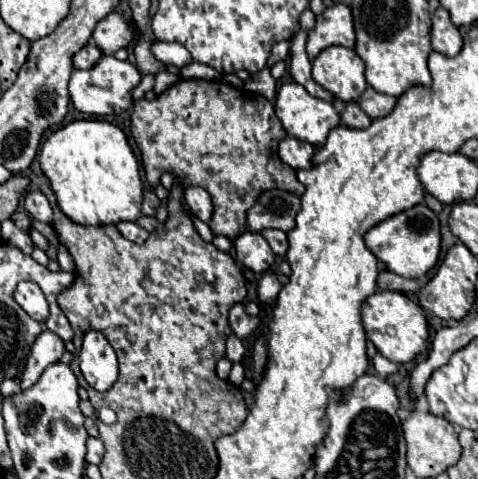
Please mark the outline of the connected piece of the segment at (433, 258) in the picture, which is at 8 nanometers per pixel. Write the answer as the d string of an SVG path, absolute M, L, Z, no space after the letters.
M424 204L394 214L376 224L364 234L366 248L386 264L386 270L402 278L422 278L436 262L441 251L441 233L438 216Z

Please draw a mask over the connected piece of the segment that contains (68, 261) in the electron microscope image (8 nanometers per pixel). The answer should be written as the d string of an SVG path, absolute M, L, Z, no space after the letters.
M58 244L57 251L57 261L60 262L60 268L66 270L66 272L74 272L74 262L72 262L72 256L64 250L62 244Z

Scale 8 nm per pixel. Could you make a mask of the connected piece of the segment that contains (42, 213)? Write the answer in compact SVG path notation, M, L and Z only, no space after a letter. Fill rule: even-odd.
M30 190L26 196L24 196L24 208L26 212L34 218L34 220L40 220L40 222L52 222L52 208L46 200L46 196L40 192L40 190Z

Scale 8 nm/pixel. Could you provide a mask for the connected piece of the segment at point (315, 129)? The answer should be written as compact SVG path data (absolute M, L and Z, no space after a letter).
M296 82L282 84L282 88L276 94L274 108L276 108L276 116L280 118L280 122L282 122L288 136L298 138L302 142L308 142L312 146L322 146L328 138L328 132L340 124L340 116L338 116L338 112L334 110L334 106L330 102L312 98L304 90L304 86L300 86Z

